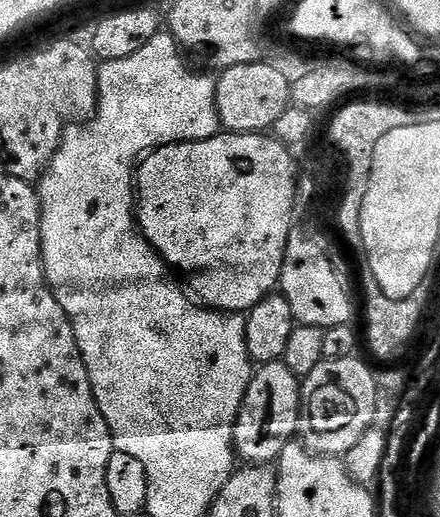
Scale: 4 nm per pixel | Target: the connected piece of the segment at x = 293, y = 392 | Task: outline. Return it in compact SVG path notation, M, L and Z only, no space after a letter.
M284 362L264 363L255 370L250 378L248 393L244 393L242 408L234 426L234 449L239 460L250 465L270 465L282 454L284 445L288 445L298 435L298 412L302 409L302 389L299 376L288 369Z

